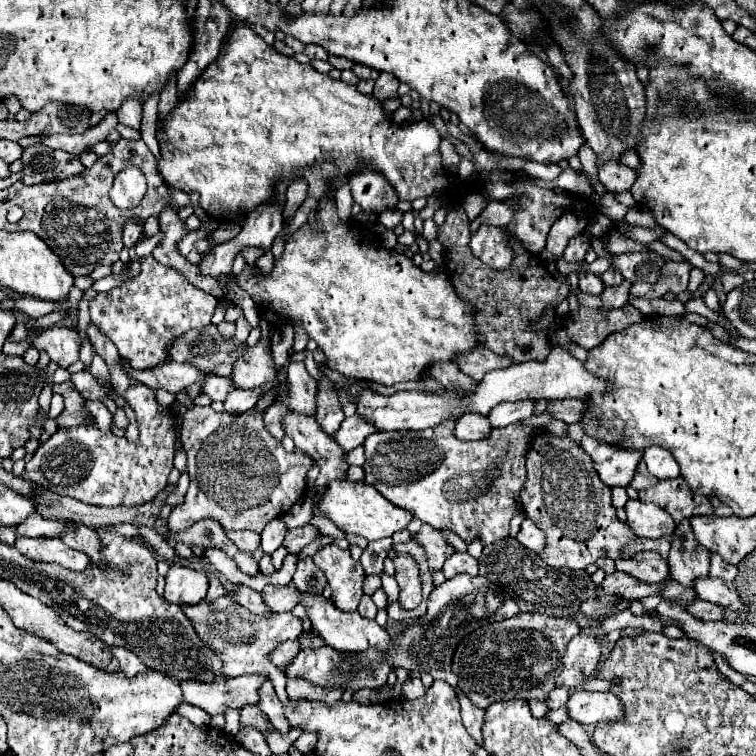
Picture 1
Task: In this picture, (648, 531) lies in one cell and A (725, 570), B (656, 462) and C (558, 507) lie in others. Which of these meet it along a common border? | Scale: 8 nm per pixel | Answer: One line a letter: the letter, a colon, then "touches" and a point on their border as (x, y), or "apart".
A: apart
B: apart
C: touches (631, 529)

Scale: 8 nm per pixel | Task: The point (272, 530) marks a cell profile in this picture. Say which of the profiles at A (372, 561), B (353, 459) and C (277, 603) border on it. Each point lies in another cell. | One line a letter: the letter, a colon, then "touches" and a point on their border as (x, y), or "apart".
A: apart
B: apart
C: apart

